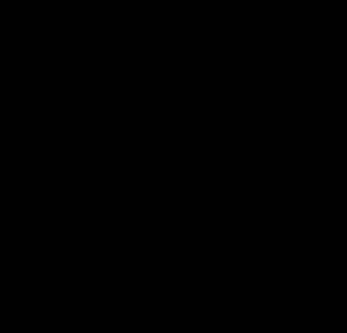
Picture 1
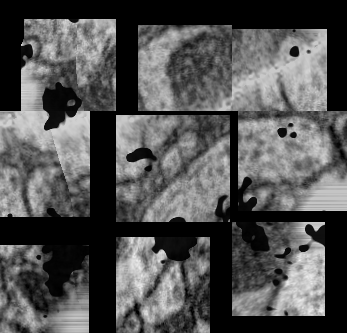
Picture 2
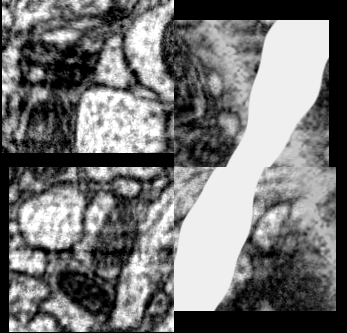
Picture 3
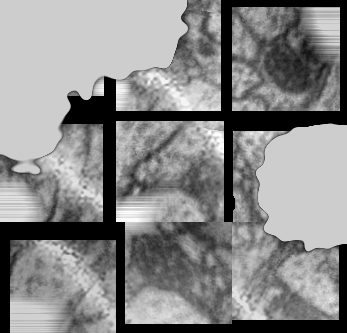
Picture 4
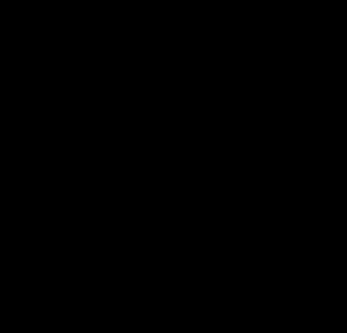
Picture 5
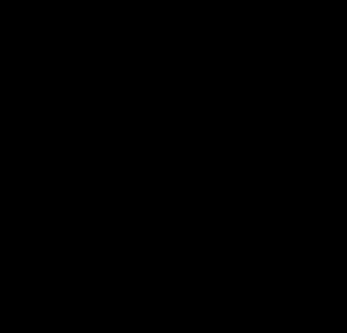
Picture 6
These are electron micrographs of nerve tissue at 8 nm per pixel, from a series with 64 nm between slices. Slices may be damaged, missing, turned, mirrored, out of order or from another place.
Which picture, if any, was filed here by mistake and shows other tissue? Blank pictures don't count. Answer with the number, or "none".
none

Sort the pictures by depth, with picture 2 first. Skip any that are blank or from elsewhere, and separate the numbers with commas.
2, 3, 4

